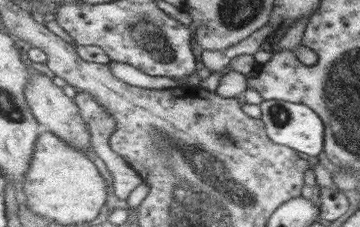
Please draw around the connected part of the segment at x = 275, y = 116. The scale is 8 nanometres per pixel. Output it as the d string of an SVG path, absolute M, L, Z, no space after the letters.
M265 101L260 109L267 133L274 142L309 156L318 156L325 152L325 122L317 111L304 104L285 101Z

